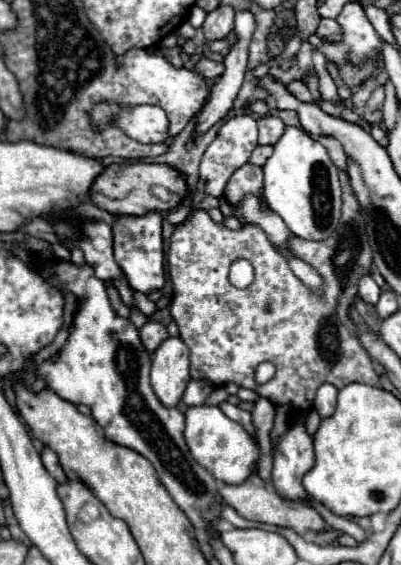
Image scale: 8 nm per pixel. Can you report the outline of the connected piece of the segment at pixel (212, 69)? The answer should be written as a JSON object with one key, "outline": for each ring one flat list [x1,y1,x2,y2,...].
{"outline":[[201,58,197,62,197,72,205,78,217,78,217,76,223,74,223,70,225,70,223,62,215,62,215,60,209,60,209,58]]}

